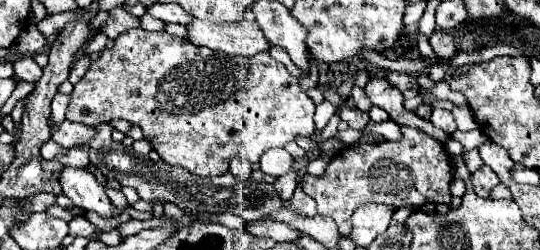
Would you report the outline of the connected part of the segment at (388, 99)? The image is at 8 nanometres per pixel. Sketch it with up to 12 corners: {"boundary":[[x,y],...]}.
{"boundary":[[371,76],[365,90],[393,122],[419,128],[447,142],[447,134],[403,108],[403,94],[385,78]]}

